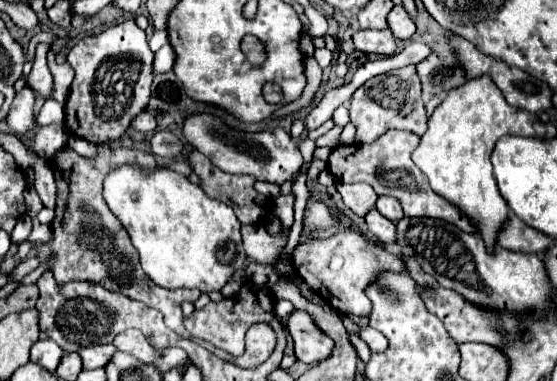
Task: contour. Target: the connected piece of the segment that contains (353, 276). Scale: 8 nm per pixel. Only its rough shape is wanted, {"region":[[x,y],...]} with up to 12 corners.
{"region":[[355,229],[307,237],[293,267],[345,315],[367,317],[365,287],[409,273]]}

